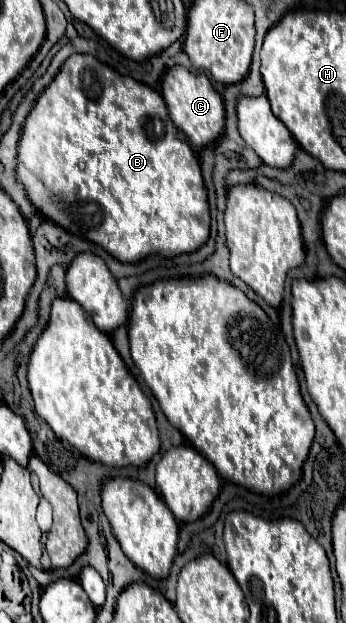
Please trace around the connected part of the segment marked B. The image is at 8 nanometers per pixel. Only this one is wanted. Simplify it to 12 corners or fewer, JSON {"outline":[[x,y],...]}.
{"outline":[[71,55],[17,181],[123,263],[209,239],[155,89]]}

